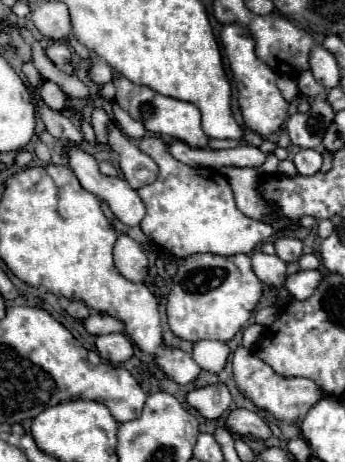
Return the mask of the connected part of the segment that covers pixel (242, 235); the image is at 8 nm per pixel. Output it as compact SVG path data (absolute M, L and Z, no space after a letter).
M156 136L144 138L140 142L140 150L146 152L160 168L158 178L138 190L146 204L146 216L140 228L168 256L188 258L194 254L252 254L260 244L268 242L270 236L282 232L262 220L242 214L236 206L228 180L218 170L192 168L174 160L166 150L166 142Z

